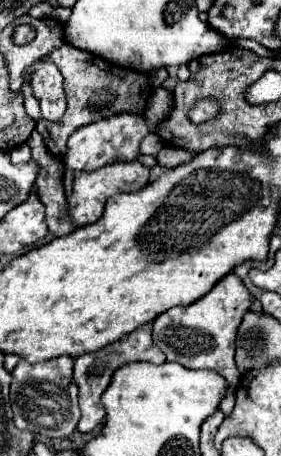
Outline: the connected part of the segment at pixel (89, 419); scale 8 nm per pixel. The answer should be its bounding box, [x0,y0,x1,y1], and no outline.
[74,325,164,433]

